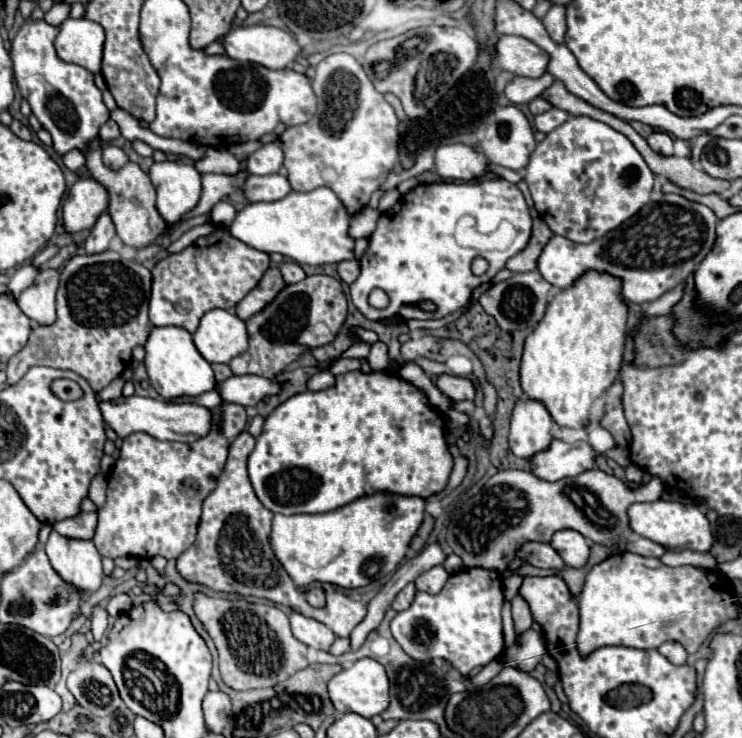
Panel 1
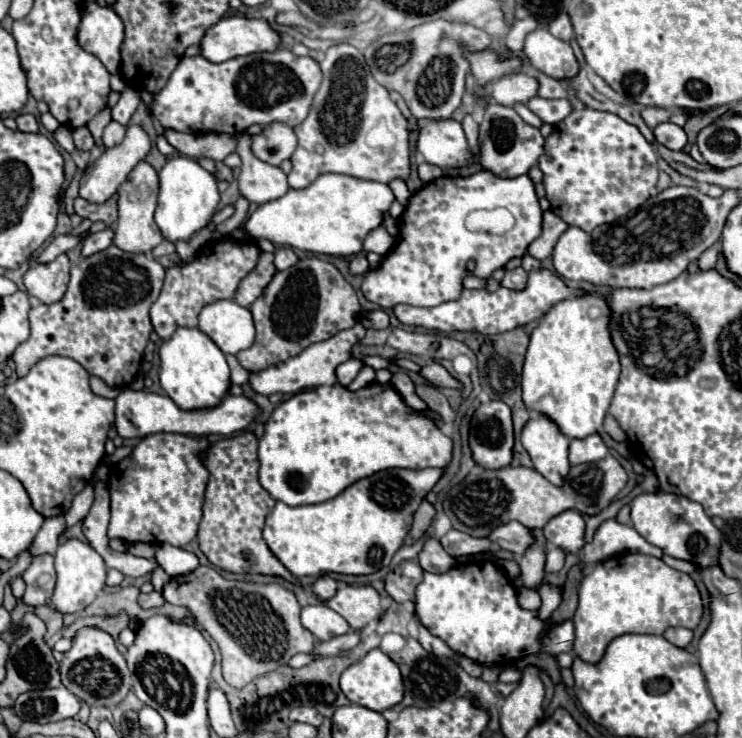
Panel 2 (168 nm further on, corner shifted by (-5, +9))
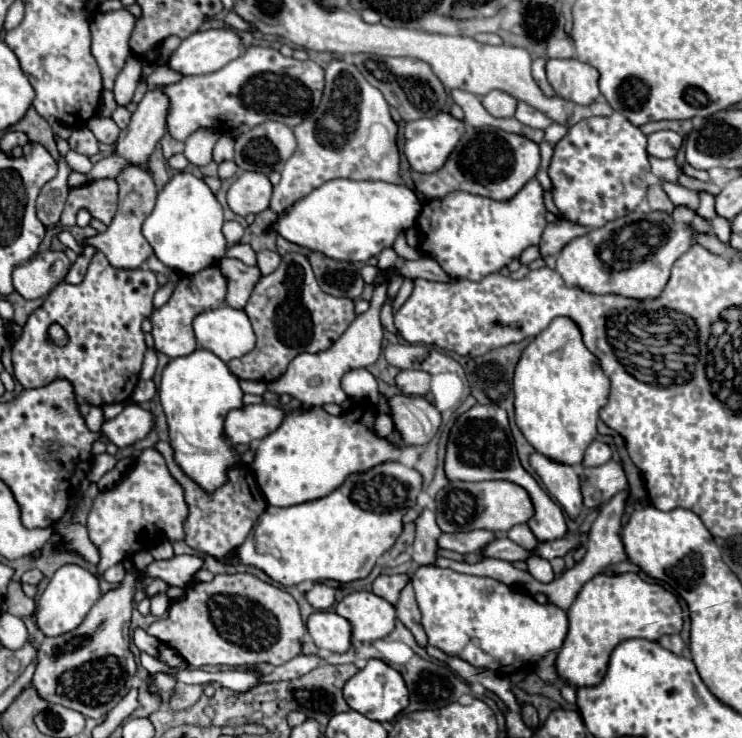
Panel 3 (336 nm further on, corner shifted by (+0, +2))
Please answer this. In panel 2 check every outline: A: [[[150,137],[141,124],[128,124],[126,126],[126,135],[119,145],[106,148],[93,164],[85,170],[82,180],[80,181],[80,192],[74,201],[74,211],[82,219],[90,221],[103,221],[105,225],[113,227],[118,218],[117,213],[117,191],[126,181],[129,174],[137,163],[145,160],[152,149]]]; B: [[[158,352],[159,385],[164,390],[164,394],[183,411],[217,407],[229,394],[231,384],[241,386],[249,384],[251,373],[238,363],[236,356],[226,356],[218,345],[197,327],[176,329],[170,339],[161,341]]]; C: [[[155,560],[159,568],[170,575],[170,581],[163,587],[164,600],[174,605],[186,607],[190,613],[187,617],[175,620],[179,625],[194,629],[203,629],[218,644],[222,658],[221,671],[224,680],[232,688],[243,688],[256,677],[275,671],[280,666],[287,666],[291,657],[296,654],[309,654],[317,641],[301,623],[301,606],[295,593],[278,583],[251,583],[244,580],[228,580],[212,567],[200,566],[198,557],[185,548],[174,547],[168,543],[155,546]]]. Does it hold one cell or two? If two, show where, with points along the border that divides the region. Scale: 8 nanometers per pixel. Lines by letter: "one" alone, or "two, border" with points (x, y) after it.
A: two, border (116, 194), (112, 194), (99, 203), (91, 202), (79, 196)
B: two, border (226, 356), (229, 370), (231, 383)
C: two, border (199, 566), (186, 574), (180, 574), (171, 578)

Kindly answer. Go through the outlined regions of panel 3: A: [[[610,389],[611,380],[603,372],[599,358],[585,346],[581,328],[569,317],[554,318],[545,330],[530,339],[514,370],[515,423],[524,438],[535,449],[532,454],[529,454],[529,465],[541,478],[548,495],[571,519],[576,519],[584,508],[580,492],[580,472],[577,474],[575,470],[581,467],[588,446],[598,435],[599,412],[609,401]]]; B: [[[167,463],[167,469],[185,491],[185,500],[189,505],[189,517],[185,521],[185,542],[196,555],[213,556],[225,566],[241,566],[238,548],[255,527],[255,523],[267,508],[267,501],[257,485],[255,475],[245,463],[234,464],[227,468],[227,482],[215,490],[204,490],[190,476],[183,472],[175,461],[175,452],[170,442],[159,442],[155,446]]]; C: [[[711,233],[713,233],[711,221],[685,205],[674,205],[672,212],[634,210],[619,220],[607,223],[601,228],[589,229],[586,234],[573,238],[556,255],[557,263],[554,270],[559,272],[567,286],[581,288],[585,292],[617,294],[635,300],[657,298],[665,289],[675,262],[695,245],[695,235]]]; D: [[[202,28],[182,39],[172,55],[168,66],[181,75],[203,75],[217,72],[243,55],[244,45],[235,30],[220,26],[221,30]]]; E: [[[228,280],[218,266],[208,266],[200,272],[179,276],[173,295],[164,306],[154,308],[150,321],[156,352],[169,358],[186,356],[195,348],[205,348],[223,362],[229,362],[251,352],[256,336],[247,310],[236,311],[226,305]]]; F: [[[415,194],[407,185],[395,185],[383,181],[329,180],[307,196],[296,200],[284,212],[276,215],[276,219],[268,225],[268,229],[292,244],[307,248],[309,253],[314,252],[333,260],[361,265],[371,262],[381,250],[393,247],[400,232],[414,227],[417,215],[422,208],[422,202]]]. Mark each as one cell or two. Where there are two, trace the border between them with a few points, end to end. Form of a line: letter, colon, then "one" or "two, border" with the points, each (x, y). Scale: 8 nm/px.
A: two, border (535, 451), (556, 461), (563, 461), (577, 466)
B: one
C: one
D: one
E: two, border (225, 305), (201, 311), (192, 320), (191, 326), (197, 347)
F: one

